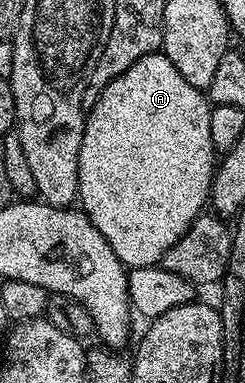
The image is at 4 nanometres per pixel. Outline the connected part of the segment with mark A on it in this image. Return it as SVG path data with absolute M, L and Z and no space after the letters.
M160 51L137 59L129 71L117 75L117 79L102 89L97 103L86 114L79 152L77 201L93 227L105 235L123 265L131 269L158 266L165 251L169 251L204 212L217 168L213 139L209 139L212 108L204 90L188 83Z

